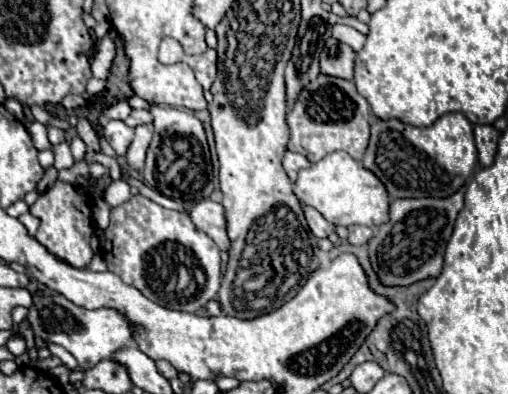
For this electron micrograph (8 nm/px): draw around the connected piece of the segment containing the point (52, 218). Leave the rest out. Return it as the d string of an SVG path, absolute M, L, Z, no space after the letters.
M56 182L52 188L48 188L44 194L38 196L30 212L40 218L40 228L34 238L42 246L46 246L54 256L58 256L60 260L66 260L74 268L88 268L94 256L90 248L94 222L92 222L92 208L86 194L82 194L76 186Z

